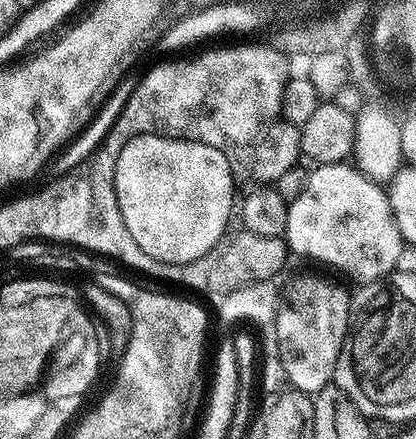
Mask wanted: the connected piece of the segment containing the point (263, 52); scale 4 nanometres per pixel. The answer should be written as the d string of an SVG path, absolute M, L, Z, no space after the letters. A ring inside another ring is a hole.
M270 43L264 45L223 45L220 49L207 49L204 53L199 53L196 57L184 56L184 61L181 59L163 59L160 65L155 65L143 78L139 81L139 86L132 91L127 97L127 102L123 105L123 110L115 117L115 122L111 125L111 130L107 133L107 138L100 143L95 149L95 154L89 157L91 169L97 175L105 175L105 179L113 179L113 167L117 163L117 155L121 155L121 151L125 147L125 143L129 143L129 139L140 137L141 135L157 135L158 137L176 137L182 141L196 141L197 143L205 143L214 149L222 149L227 155L233 154L234 149L246 150L248 146L254 142L255 138L263 132L266 125L270 125L272 121L280 114L283 106L283 92L289 80L289 72L287 73L288 58L280 53Z

